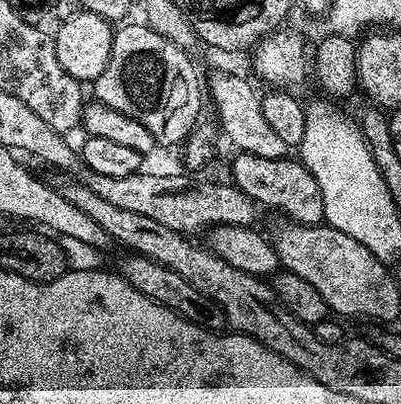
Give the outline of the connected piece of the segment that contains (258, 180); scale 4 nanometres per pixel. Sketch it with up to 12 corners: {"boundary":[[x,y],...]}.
{"boundary":[[237,152],[231,184],[297,225],[324,221],[318,179],[299,159]]}

